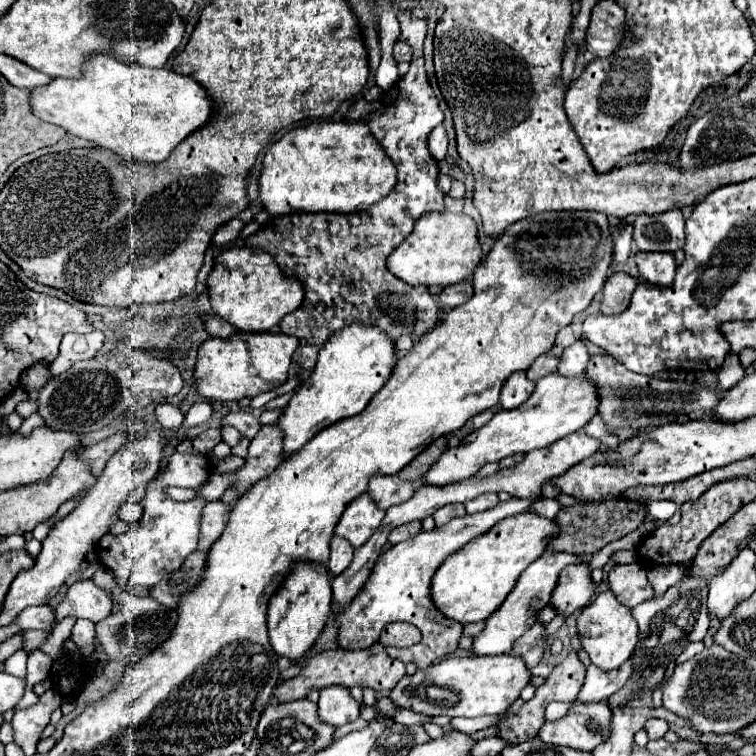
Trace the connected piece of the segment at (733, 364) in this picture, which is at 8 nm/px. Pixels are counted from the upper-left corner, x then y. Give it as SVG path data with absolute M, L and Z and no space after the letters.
M730 353L728 359L724 361L724 367L718 371L720 389L726 389L726 387L738 383L742 377L744 377L744 369L740 367L740 359L736 353Z

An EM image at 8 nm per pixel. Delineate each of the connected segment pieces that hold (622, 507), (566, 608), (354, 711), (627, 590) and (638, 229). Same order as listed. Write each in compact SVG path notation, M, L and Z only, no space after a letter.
M622 497L604 503L576 503L572 507L562 507L554 517L554 523L560 527L560 533L548 541L548 549L590 557L598 553L606 543L632 533L638 525L644 523L644 517L646 507L642 503L632 503Z
M572 563L560 571L560 579L550 603L556 607L560 615L572 615L572 611L588 605L596 587L598 585L592 579L590 563Z
M326 687L320 691L320 699L318 699L318 719L326 725L332 727L342 727L346 723L352 723L360 717L360 703L354 701L354 697L350 695L350 691L346 687Z
M640 563L630 565L614 565L608 571L608 583L614 591L616 599L626 607L636 607L648 599L652 599L652 587L646 579L646 571Z
M678 207L656 215L640 215L632 227L634 241L640 251L674 253L684 245L684 217Z

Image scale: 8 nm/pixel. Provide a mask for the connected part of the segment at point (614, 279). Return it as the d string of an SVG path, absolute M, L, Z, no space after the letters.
M612 273L602 289L602 303L600 311L604 315L618 315L624 309L628 309L630 297L638 285L638 279L634 279L628 273Z

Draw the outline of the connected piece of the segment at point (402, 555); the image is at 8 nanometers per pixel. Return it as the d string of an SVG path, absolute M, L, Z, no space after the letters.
M510 499L506 503L498 503L494 509L488 509L484 513L456 517L456 519L452 519L452 523L434 527L432 531L422 531L420 535L406 539L402 543L396 543L388 551L384 551L378 557L378 561L374 563L370 577L366 579L366 583L358 591L358 595L340 613L336 613L338 649L366 649L370 645L376 645L382 629L388 623L406 621L420 629L422 641L408 649L386 647L386 653L390 657L400 659L402 663L414 663L418 669L426 669L428 665L436 663L438 659L454 653L458 649L458 639L462 637L462 625L452 619L446 619L444 615L440 615L436 611L436 607L432 607L432 599L430 599L432 575L436 573L436 569L448 555L456 553L470 539L492 529L498 521L502 521L510 515L528 511L530 503L532 503L530 499Z

